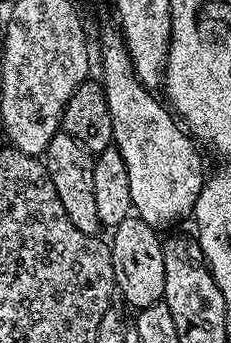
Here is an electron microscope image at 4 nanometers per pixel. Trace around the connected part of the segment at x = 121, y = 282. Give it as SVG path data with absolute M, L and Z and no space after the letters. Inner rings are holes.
M134 216L121 220L119 226L114 227L112 238L109 238L111 247L111 259L113 260L113 272L115 273L115 288L118 297L124 298L129 305L135 306L136 311L149 308L149 304L157 304L163 301L165 292L165 256L163 255L163 238L160 231L149 228L145 220Z

